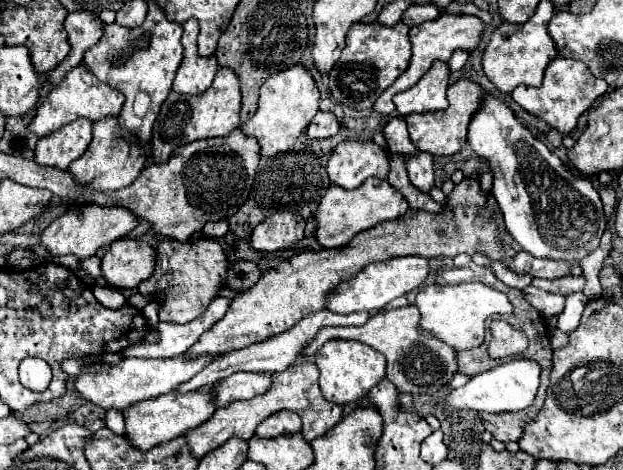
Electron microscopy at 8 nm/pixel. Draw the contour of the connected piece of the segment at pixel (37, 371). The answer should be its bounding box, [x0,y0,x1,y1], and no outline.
[20,358,52,392]

